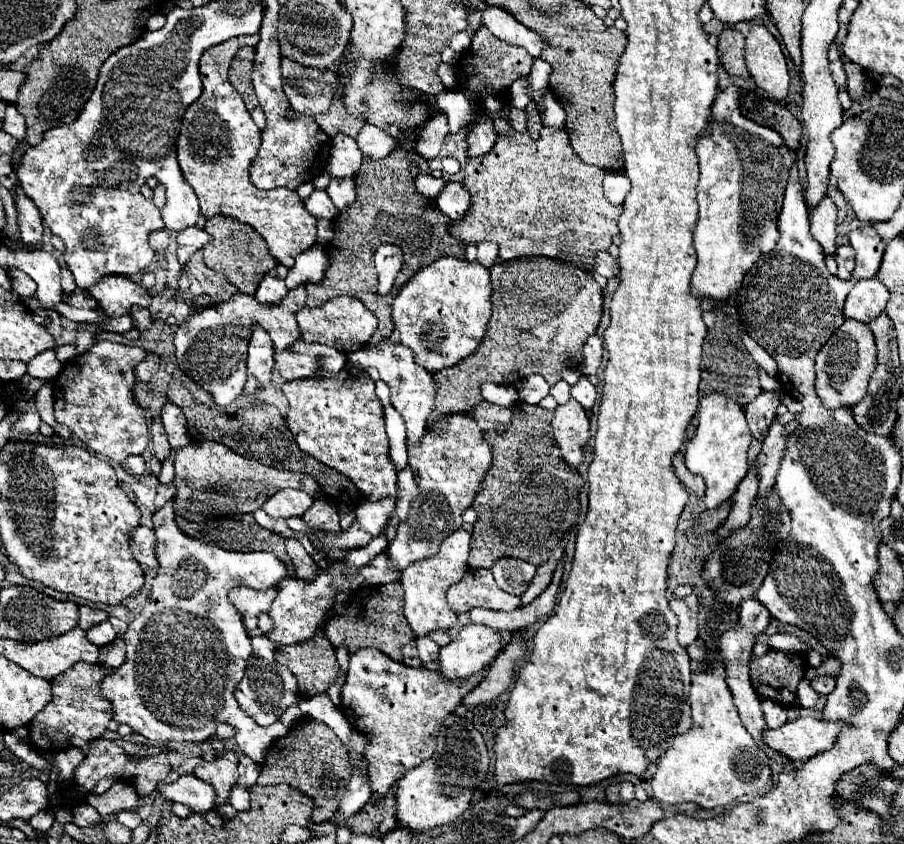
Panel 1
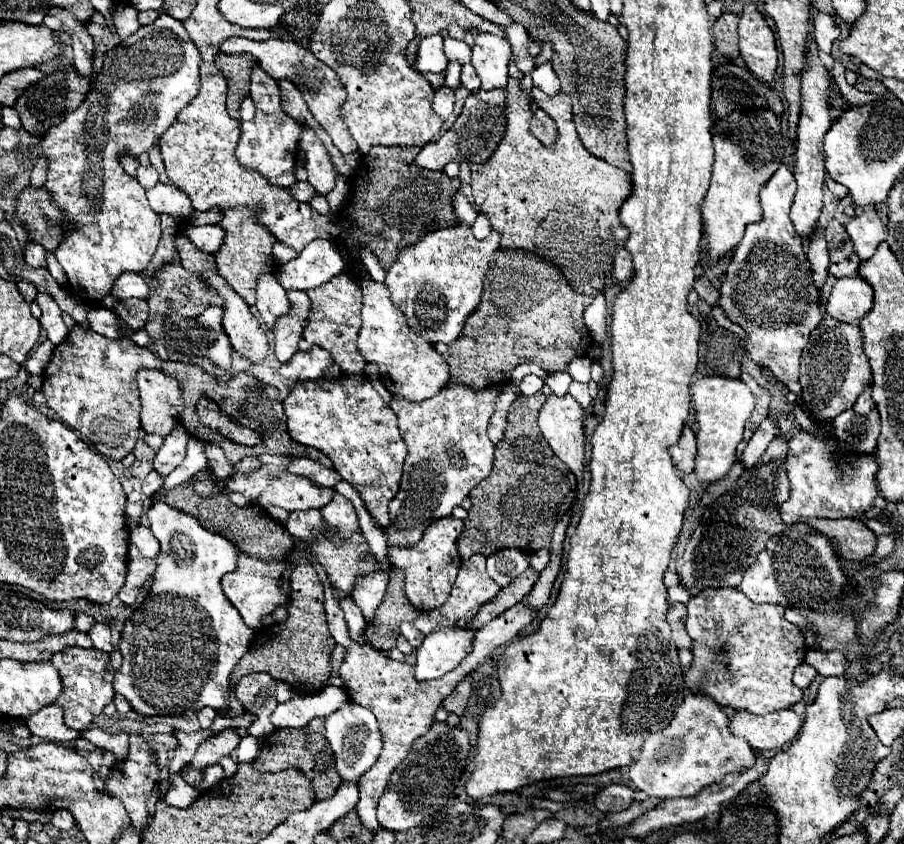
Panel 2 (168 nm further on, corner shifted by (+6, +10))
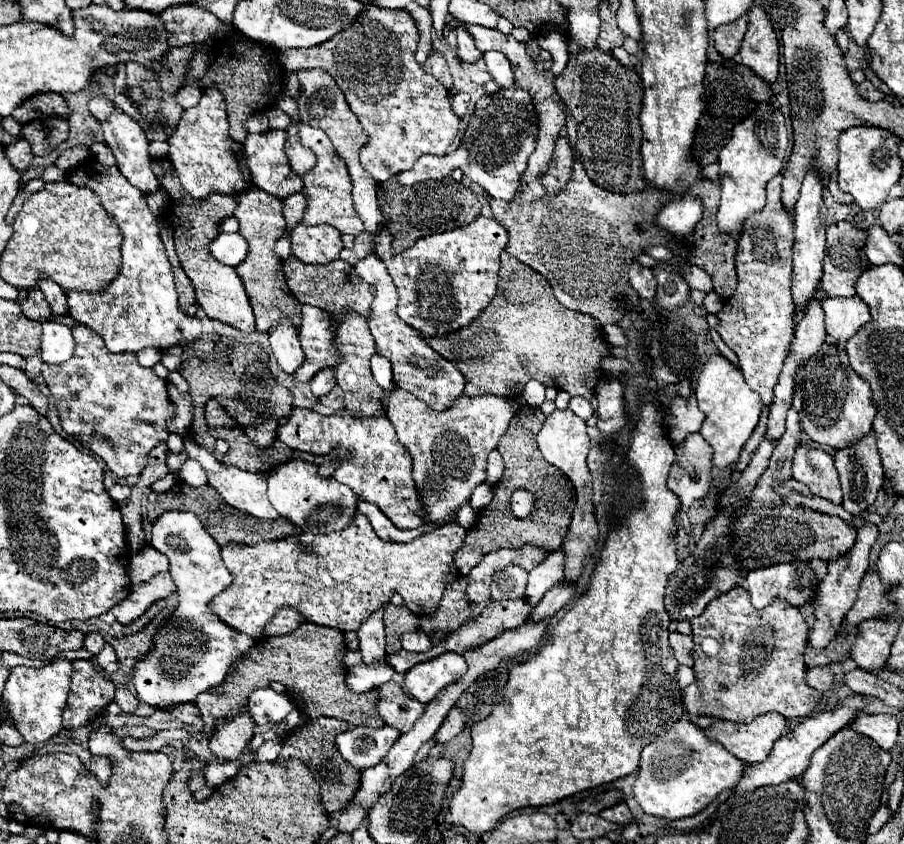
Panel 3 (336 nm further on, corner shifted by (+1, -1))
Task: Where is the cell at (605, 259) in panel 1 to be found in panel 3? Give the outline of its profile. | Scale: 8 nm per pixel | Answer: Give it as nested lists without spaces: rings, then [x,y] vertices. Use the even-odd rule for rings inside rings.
[[[633,262],[631,270],[629,270],[629,284],[633,286],[633,290],[641,298],[653,300],[653,296],[655,296],[655,278],[653,278],[649,268],[641,266],[639,262]]]

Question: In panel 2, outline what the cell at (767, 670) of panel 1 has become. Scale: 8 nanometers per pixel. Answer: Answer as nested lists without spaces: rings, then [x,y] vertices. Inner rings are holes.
[[[710,587],[688,601],[686,631],[692,639],[694,661],[686,671],[686,685],[696,695],[706,695],[722,707],[746,709],[756,715],[788,709],[802,699],[802,689],[792,683],[794,669],[804,661],[806,639],[802,631],[784,619],[786,605],[758,605],[748,601],[738,587]]]

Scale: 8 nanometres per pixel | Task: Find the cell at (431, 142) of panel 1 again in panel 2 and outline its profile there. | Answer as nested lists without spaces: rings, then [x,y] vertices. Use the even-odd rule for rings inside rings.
[[[448,87],[436,89],[436,97],[434,97],[434,103],[432,103],[432,109],[440,117],[448,119],[452,115],[452,109],[454,109],[454,91],[448,89]]]

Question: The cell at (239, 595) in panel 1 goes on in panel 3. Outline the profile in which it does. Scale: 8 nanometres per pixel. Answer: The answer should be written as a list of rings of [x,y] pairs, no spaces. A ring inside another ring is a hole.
[[[357,512],[353,524],[341,532],[303,532],[255,546],[229,544],[221,552],[227,570],[233,574],[233,582],[211,600],[211,608],[225,624],[255,640],[265,636],[267,622],[281,608],[293,608],[305,620],[339,628],[341,632],[359,630],[361,622],[385,606],[393,592],[399,592],[405,606],[417,616],[429,616],[437,610],[445,592],[443,588],[461,576],[453,554],[465,536],[465,528],[449,522],[407,544],[383,542],[375,536],[369,520]]]

